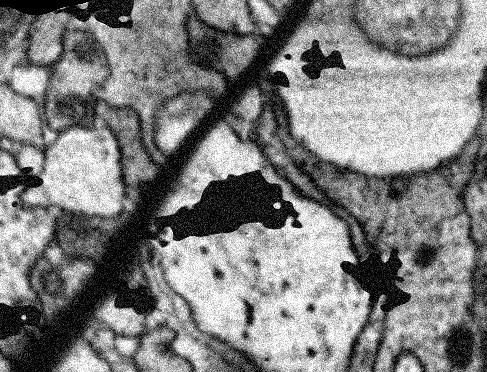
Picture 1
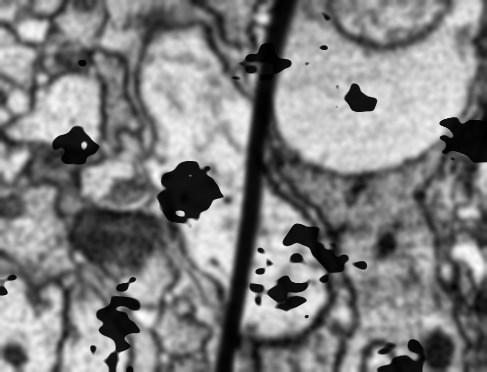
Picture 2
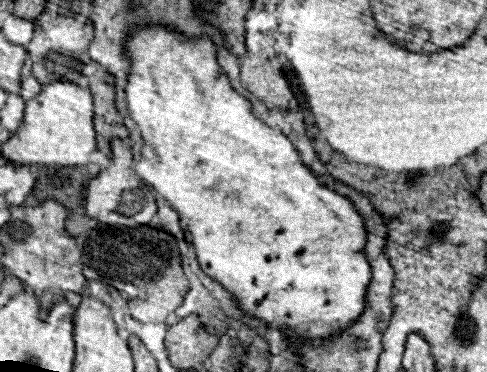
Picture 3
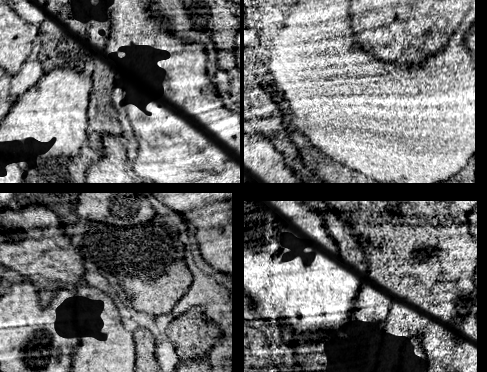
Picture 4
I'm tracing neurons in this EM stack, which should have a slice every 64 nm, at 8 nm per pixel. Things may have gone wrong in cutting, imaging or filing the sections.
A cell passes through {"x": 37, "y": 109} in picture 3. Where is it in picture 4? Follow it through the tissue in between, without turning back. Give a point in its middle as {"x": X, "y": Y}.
{"x": 48, "y": 118}

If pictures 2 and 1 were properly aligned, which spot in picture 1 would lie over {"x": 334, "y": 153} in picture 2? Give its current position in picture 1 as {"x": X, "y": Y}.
{"x": 363, "y": 158}

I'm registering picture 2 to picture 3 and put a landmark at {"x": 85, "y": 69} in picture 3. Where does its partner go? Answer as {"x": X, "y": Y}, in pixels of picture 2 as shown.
{"x": 94, "y": 60}

